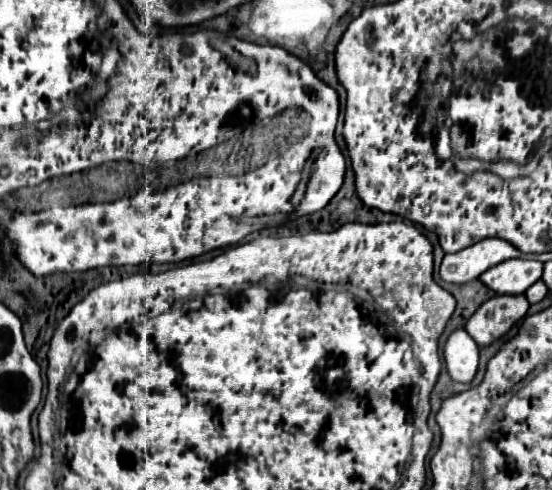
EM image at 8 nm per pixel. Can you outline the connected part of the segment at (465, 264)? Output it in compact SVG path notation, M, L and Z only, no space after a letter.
M488 237L458 253L444 255L442 265L440 265L442 281L468 283L468 281L478 279L486 269L490 269L492 265L498 265L498 257L502 257L508 245L512 243L500 237Z

